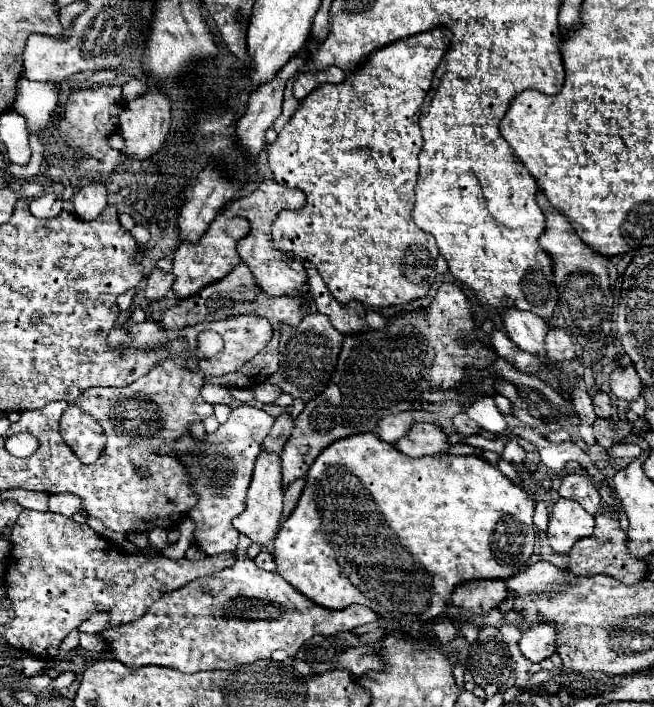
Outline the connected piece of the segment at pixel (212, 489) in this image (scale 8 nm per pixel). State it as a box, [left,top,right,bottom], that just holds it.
[157,405,273,555]

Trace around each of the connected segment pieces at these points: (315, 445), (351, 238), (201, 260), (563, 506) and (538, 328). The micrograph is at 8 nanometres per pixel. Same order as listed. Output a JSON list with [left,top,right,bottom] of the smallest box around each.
[[279,283,497,487],[267,27,451,309],[173,213,249,299],[547,499,593,553],[503,309,547,359]]

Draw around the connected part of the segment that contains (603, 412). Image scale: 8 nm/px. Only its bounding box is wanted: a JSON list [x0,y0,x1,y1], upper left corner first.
[593,393,613,419]

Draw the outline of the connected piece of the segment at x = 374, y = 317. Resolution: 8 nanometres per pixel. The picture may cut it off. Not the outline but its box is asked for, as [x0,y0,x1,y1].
[365,310,386,330]

